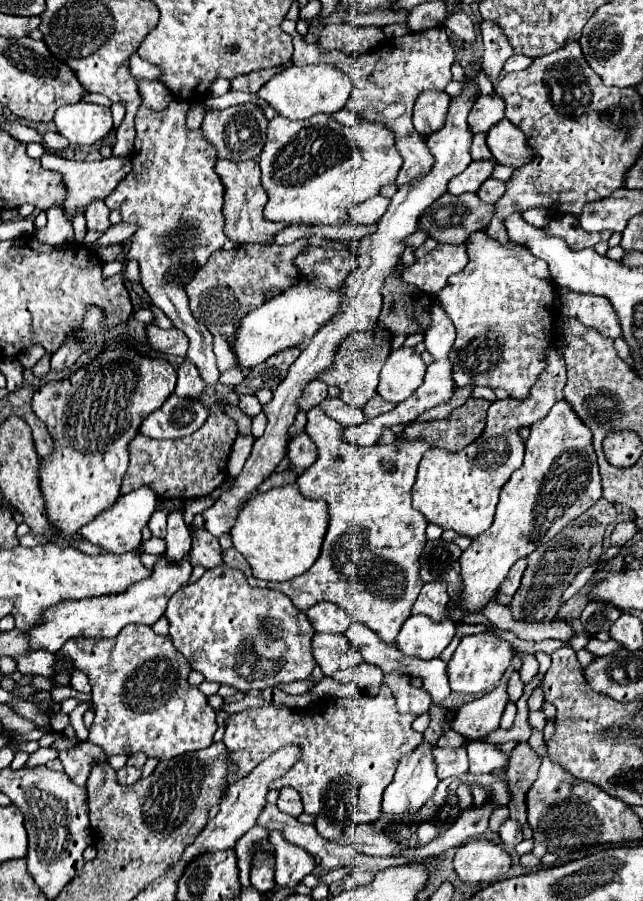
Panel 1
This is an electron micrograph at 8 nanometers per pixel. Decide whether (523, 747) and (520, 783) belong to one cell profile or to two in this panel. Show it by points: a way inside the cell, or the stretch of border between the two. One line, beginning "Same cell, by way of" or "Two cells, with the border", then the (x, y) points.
Same cell, by way of (524, 766)

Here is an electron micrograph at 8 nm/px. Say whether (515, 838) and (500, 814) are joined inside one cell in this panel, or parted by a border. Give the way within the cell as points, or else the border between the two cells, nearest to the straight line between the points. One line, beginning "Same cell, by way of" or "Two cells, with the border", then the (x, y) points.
Two cells, with the border (498, 833), (500, 826), (507, 819), (509, 819)

